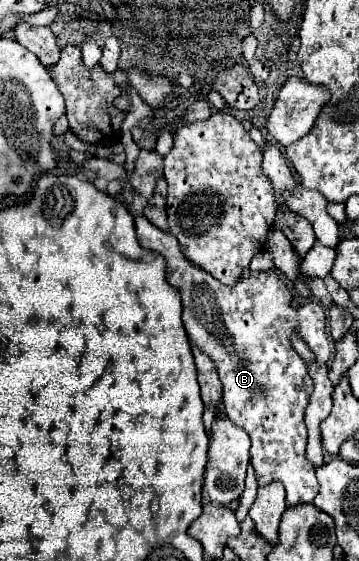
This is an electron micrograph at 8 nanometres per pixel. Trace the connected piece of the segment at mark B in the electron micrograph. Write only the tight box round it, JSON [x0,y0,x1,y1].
[136,216,330,506]

